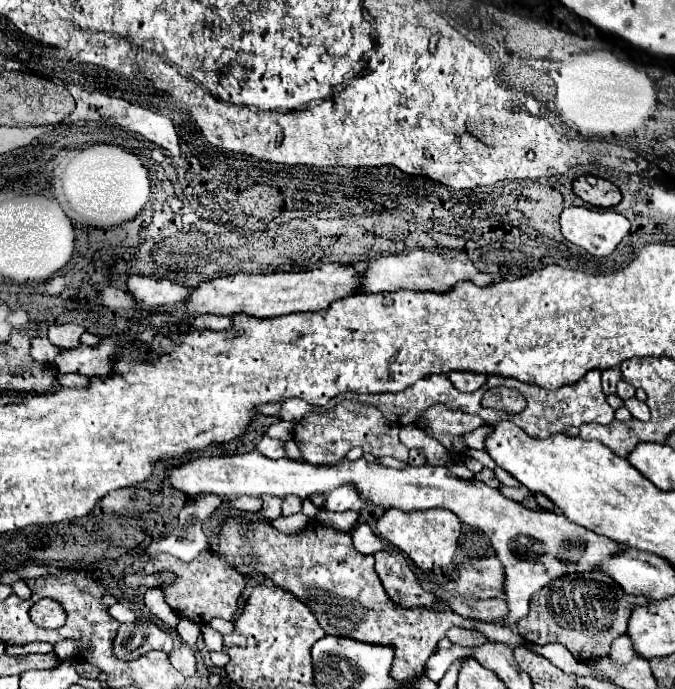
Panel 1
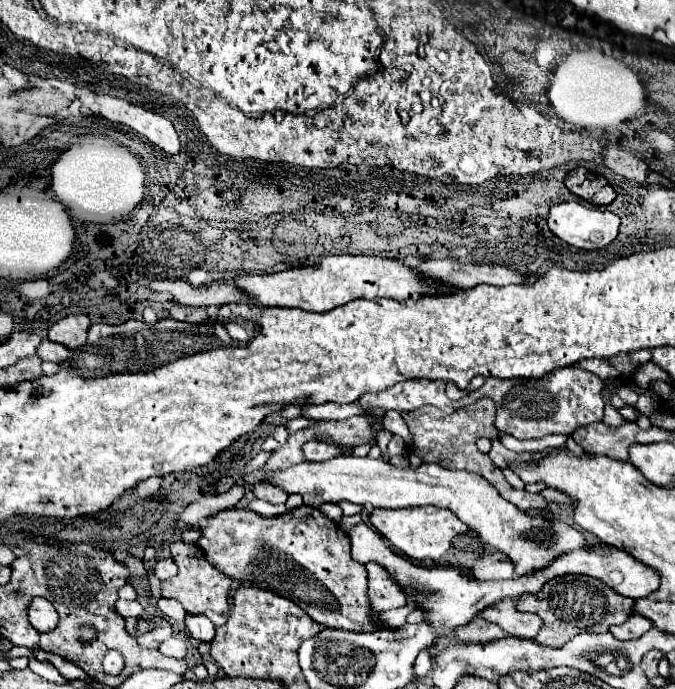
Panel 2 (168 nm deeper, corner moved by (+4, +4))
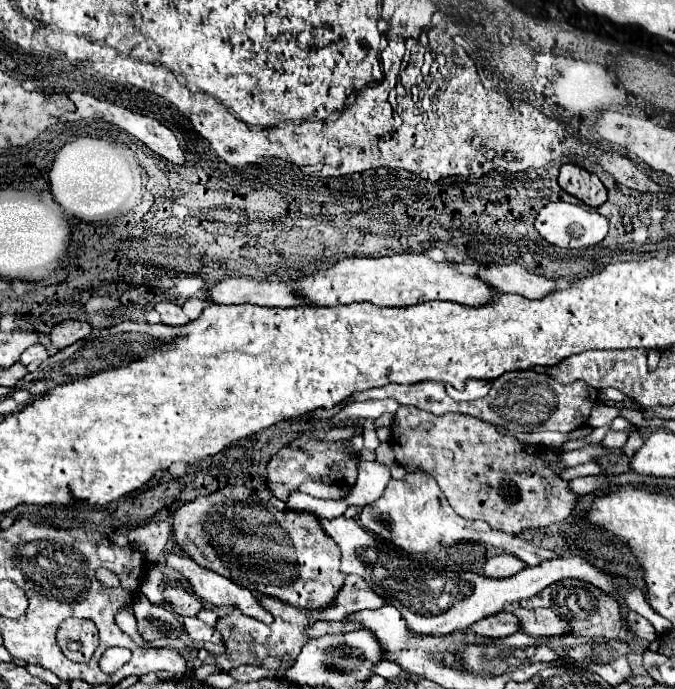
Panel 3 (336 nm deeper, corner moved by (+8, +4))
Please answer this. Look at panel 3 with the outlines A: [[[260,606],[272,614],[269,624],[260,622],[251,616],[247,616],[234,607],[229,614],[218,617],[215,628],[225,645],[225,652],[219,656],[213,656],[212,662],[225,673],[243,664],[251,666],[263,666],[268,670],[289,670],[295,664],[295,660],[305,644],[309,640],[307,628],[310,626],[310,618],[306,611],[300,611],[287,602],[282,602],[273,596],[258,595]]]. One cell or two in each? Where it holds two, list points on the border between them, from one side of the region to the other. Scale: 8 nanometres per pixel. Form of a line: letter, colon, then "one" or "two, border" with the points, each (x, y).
A: one

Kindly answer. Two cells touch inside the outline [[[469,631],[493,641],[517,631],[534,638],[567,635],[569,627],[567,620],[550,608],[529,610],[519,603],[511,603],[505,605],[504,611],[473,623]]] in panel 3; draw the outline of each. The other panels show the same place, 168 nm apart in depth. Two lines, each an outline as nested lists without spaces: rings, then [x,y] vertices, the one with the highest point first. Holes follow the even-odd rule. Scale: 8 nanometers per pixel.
[[[511,603],[505,605],[504,611],[517,616],[519,631],[528,636],[539,638],[569,634],[567,620],[550,608],[529,610],[521,607],[519,603]]]
[[[502,611],[473,623],[469,631],[479,637],[493,641],[519,631],[519,621],[517,616]]]

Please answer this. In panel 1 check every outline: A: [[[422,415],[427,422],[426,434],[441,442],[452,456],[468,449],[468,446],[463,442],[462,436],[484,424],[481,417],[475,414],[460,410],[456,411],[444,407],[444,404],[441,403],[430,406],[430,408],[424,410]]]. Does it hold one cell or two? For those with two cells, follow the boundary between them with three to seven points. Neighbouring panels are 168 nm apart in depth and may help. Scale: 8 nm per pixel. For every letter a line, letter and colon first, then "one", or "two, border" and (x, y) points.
A: one

